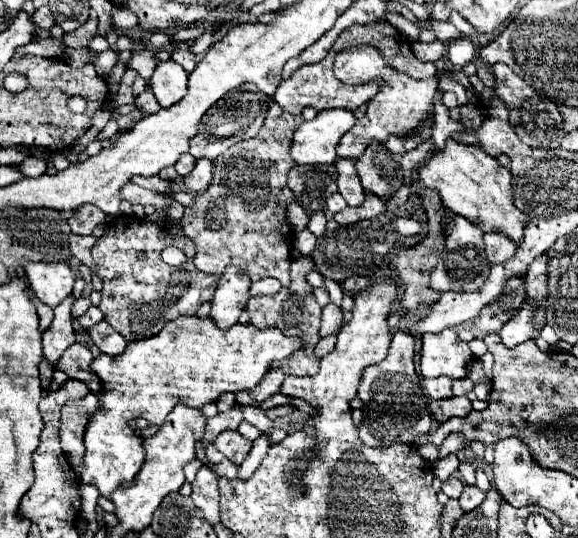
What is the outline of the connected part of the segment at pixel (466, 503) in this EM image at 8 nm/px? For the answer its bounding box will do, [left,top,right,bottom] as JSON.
[459,486,485,512]

